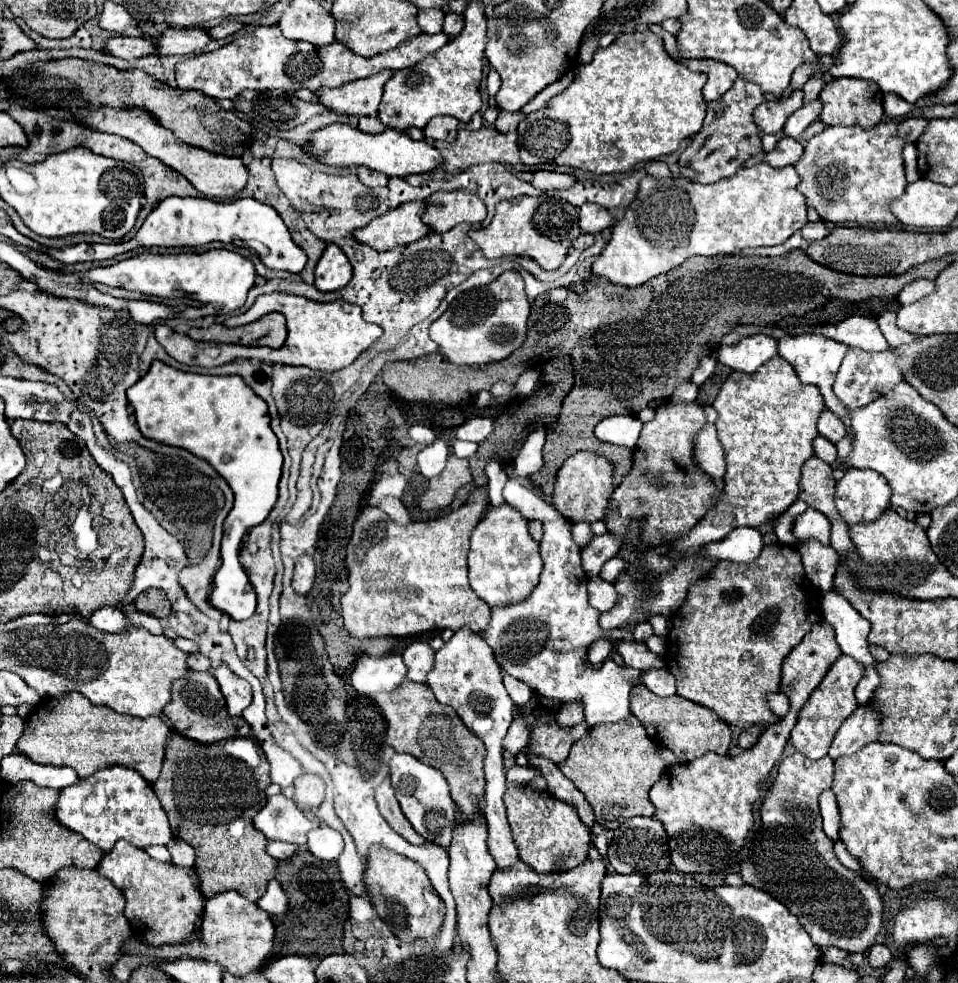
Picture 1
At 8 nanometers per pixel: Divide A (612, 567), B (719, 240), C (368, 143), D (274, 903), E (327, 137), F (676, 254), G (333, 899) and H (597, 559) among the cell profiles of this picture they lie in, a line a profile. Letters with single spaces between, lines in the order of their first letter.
A
B F
C E
D
G
H

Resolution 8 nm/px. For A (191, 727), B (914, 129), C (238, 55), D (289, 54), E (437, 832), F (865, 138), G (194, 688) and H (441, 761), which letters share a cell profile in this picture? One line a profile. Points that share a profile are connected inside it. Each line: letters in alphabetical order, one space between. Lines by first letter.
A G
B
C D
E
F
H

